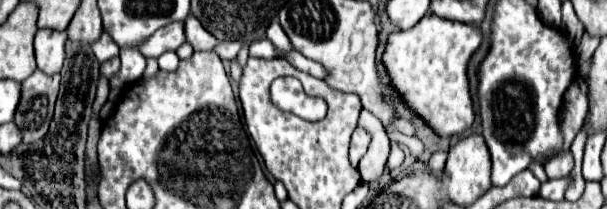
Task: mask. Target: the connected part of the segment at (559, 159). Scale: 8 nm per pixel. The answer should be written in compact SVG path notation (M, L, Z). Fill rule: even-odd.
M571 152L553 156L553 158L545 164L545 172L547 172L549 180L563 178L563 176L567 176L571 170L573 170L573 156L571 156Z

